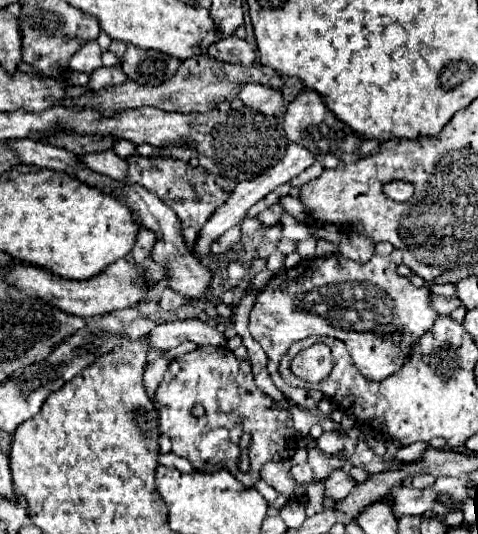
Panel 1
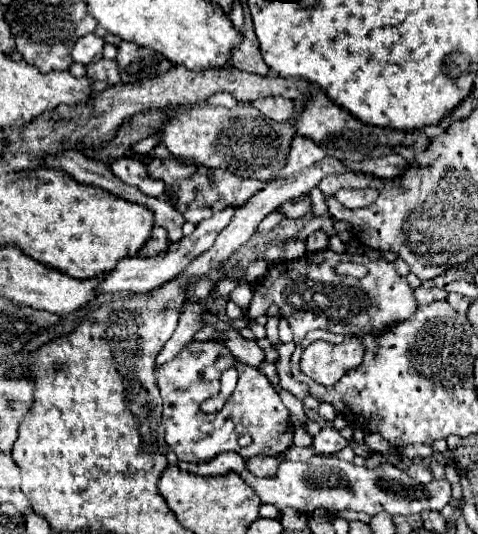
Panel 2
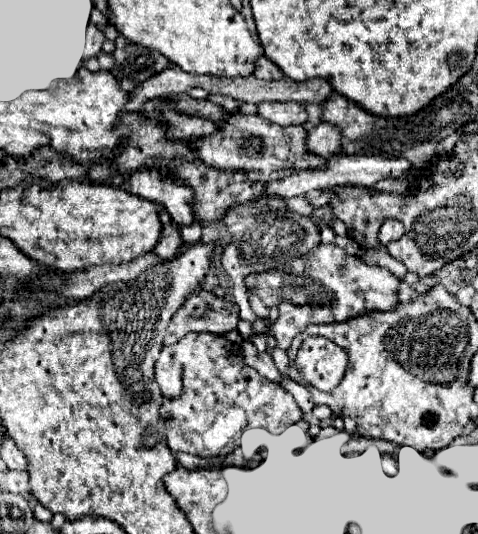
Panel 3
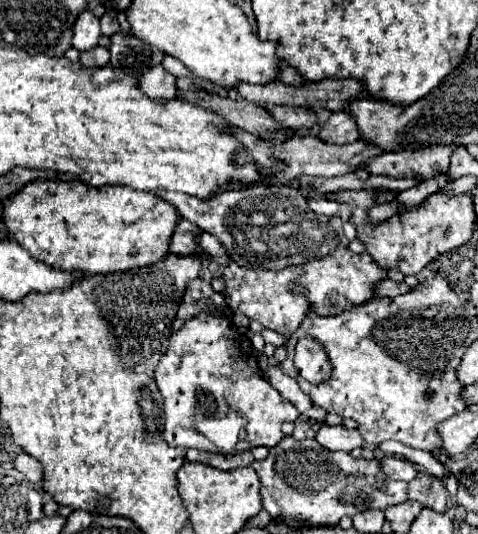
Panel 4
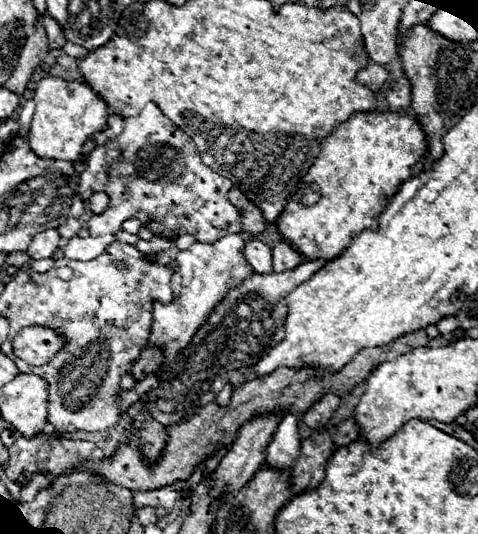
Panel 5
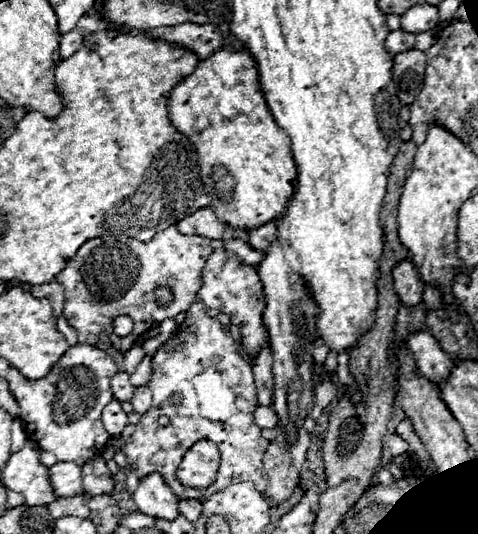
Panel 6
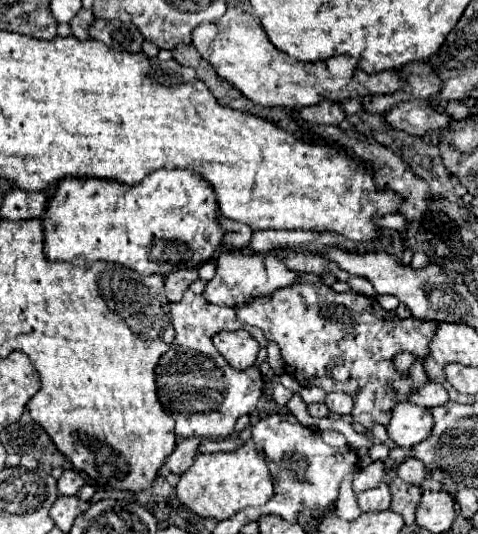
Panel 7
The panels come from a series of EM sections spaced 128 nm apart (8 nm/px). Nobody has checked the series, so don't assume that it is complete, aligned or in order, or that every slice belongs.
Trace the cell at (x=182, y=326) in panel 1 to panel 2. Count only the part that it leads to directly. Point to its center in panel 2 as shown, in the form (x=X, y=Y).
(x=252, y=354)

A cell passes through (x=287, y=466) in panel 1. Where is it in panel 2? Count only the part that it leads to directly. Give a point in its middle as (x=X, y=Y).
(x=260, y=467)

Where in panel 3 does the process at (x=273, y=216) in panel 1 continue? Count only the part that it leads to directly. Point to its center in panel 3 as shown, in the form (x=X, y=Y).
(x=318, y=199)

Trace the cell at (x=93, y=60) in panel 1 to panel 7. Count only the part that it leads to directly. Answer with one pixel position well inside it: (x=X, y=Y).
(x=65, y=3)

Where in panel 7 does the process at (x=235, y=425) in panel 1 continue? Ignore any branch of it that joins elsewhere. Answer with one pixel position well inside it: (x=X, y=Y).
(x=197, y=386)

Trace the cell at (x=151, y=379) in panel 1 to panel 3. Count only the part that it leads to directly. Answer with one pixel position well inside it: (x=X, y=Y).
(x=205, y=313)

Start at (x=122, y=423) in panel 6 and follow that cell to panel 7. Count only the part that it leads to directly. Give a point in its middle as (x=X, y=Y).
(x=332, y=438)

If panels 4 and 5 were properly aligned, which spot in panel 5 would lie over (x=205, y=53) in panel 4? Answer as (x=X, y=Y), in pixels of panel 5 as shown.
(x=432, y=366)

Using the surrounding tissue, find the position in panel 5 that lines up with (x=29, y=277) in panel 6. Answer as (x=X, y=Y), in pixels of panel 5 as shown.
(x=116, y=96)

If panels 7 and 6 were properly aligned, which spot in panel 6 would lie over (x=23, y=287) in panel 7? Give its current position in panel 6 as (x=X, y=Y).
(x=144, y=72)

